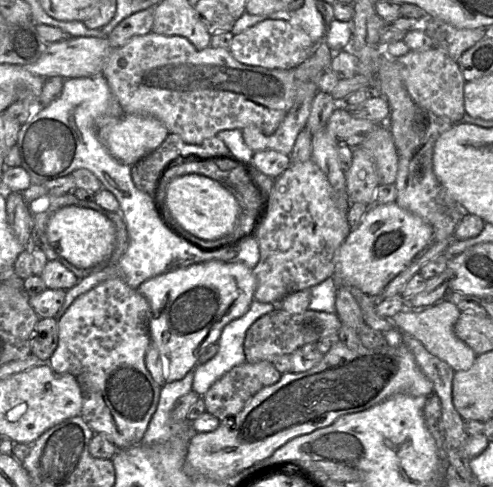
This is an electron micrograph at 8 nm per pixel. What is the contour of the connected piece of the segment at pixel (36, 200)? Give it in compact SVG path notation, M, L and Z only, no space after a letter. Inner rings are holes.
M32 183L26 190L22 191L21 194L32 214L30 247L39 247L46 255L48 261L59 261L68 270L73 272L79 280L98 273L108 266L108 261L103 261L93 267L85 269L75 267L66 259L59 256L52 248L46 235L47 226L51 216L65 206L76 206L95 210L110 219L116 228L126 225L121 212L107 211L94 201L79 200L73 193L67 193L62 196L49 195L43 184Z

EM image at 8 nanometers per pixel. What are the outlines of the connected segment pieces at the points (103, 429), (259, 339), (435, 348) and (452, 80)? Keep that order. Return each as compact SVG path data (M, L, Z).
M121 277L105 280L90 291L76 298L64 315L58 320L58 346L47 363L53 370L70 373L76 378L83 397L81 416L95 434L106 435L118 449L128 449L141 444L151 418L159 403L161 387L153 380L145 365L145 355L151 343L149 331L150 313L150 306L147 299L140 294L137 289L129 287Z
M274 309L257 319L248 329L244 340L246 362L257 363L267 361L272 356L291 355L307 344L337 334L342 325L336 313L306 310L301 314L290 314L282 309Z
M441 300L421 313L399 311L390 319L402 333L406 333L417 339L429 353L446 362L455 372L470 369L477 357L475 352L454 332L454 325L461 312L454 304Z
M435 47L425 51L409 51L403 56L392 58L392 61L415 104L437 116L448 118L453 123L462 120L465 114L465 80L456 61Z

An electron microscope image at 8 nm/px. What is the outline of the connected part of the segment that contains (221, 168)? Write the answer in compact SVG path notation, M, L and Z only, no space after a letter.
M231 159L208 161L187 160L184 162L180 162L174 166L170 165L168 169L176 170L179 176L188 174L198 174L218 181L234 195L240 206L238 220L232 233L214 241L202 240L200 238L197 238L196 236L185 233L186 237L206 246L229 246L236 243L243 237L248 236L256 220L257 212L261 202L261 195L259 193L258 187L252 181L250 174L239 163Z

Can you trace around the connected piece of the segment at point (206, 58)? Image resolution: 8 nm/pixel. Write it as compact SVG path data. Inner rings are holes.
M149 32L146 35L134 36L121 47L114 48L102 70L102 75L108 82L108 85L125 114L147 114L159 119L168 129L169 133L177 134L187 143L200 143L204 139L214 137L218 132L223 130L243 129L249 125L258 127L263 134L273 134L286 114L289 112L295 98L295 80L294 68L292 69L266 69L263 67L249 66L238 62L227 49L213 48L208 46L203 50L198 50L193 44L181 36L166 36Z

